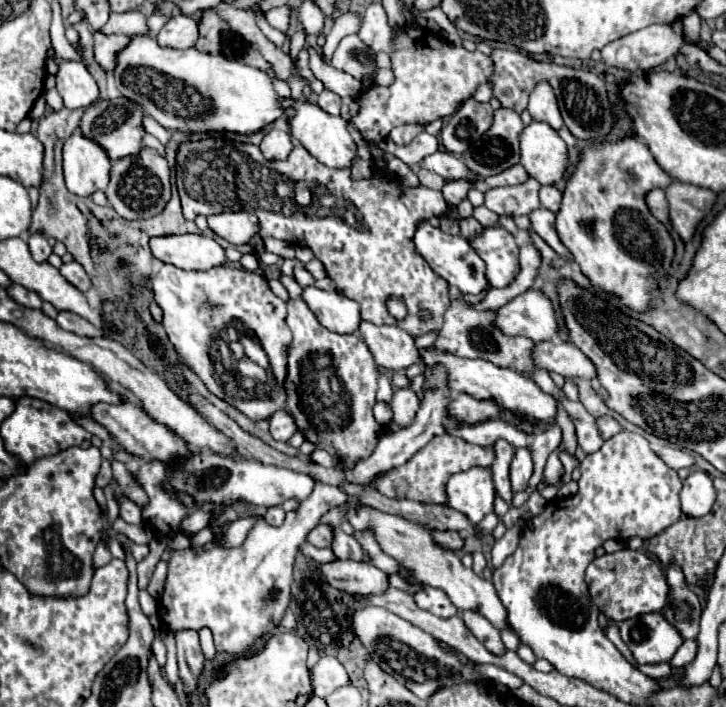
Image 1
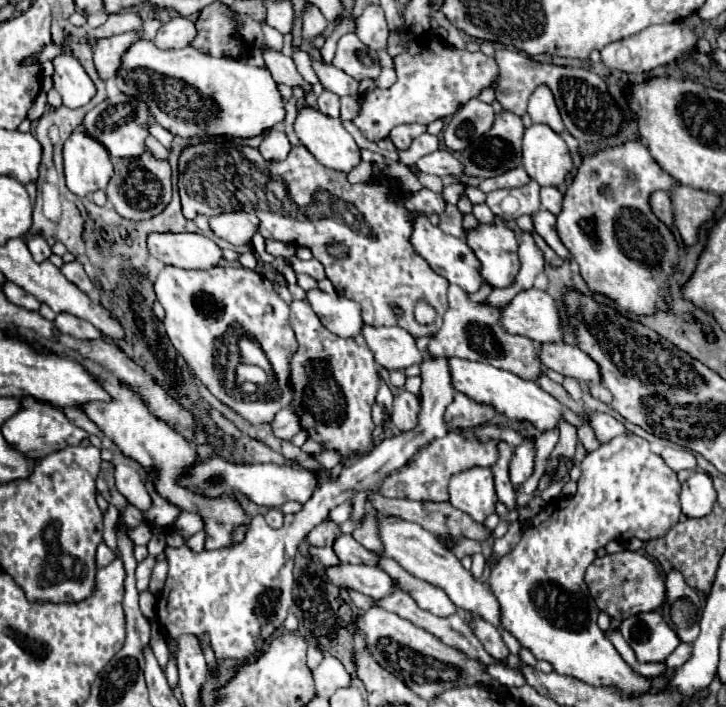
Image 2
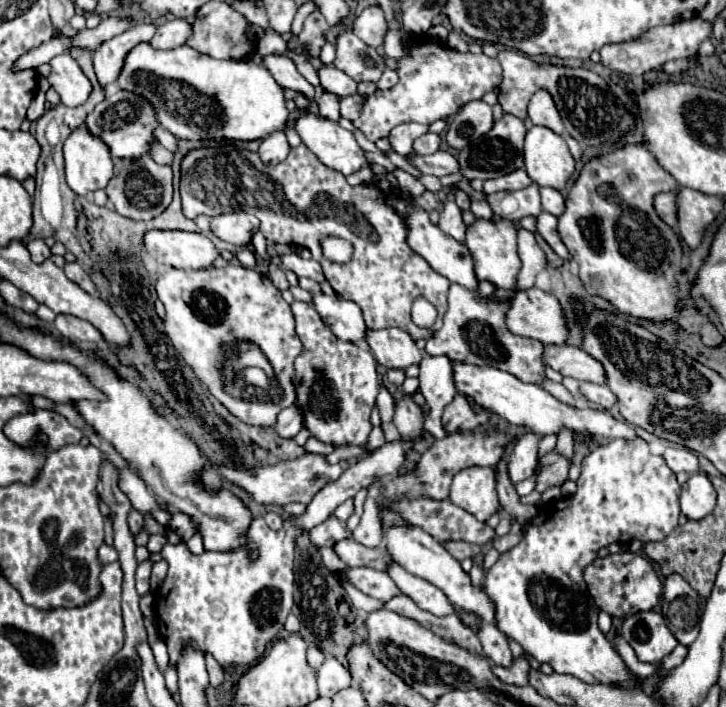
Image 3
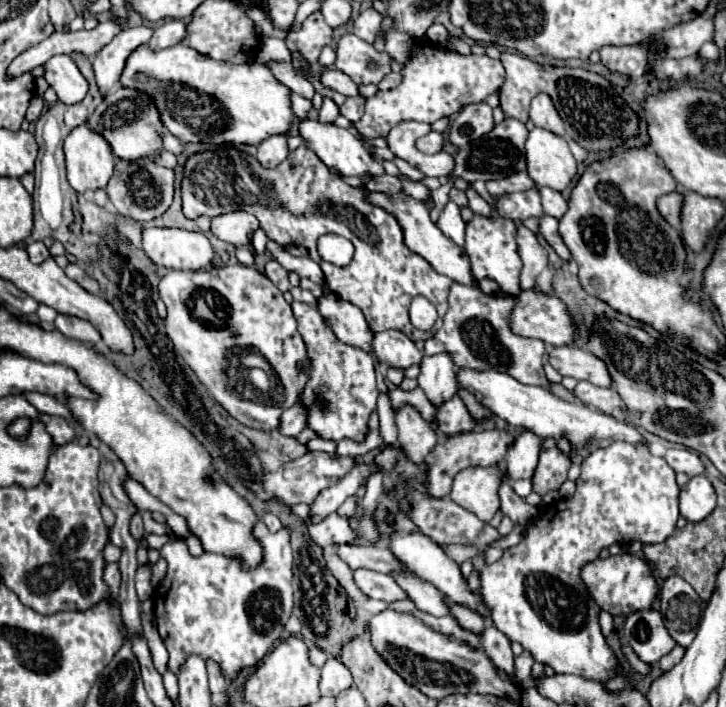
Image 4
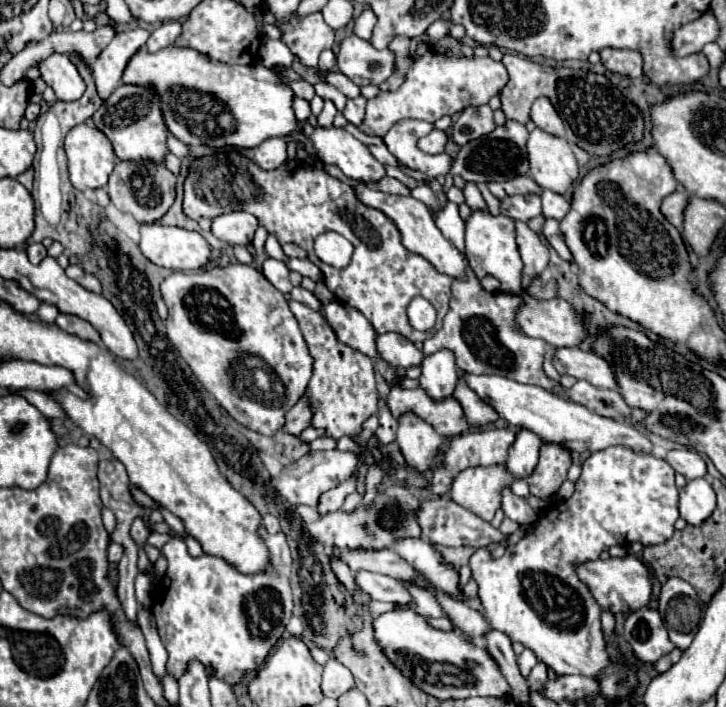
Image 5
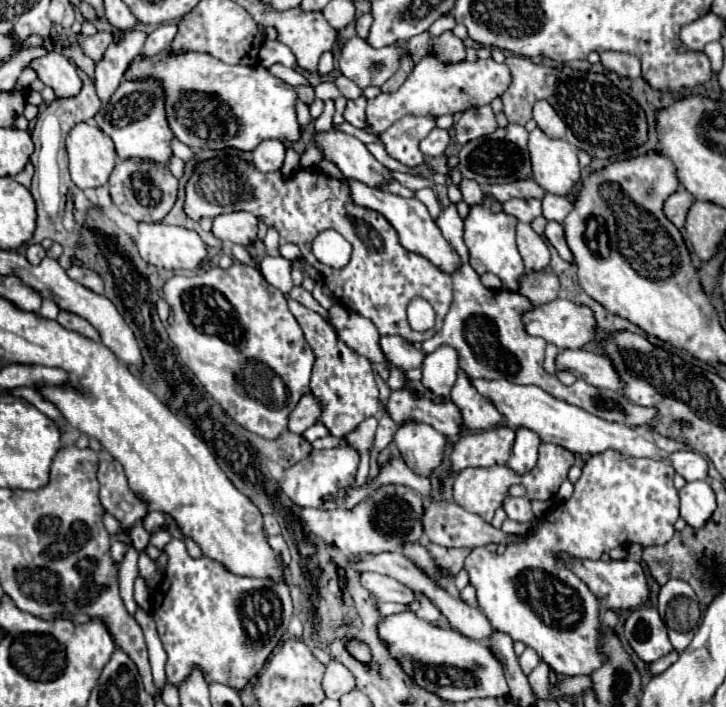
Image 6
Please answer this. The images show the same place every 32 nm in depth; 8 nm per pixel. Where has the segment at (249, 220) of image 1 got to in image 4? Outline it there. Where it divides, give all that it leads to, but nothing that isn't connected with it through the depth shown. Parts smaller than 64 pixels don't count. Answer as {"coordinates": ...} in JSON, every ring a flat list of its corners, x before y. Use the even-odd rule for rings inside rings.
{"coordinates":[[244,210,220,214,220,216,212,218,212,234,234,246,248,246,252,242,252,234,256,230,258,230,256,216,252,216]]}

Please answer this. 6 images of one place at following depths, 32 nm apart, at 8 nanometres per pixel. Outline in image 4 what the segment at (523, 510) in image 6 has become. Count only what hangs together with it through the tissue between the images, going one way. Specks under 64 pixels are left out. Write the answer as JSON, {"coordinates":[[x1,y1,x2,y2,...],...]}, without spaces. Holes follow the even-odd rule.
{"coordinates":[[504,480,504,484,500,486,500,500,502,500,502,512,520,526,530,524,538,514,538,510,534,506,530,506,524,498,514,494,508,480]]}

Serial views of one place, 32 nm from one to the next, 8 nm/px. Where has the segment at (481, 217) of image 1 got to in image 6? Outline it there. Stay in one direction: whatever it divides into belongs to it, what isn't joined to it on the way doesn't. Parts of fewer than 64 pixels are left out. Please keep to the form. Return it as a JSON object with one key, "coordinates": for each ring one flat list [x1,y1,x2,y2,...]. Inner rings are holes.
{"coordinates":[[462,178,460,184,462,184,462,186,460,186,462,198,464,198,464,202,466,202,468,206,474,206,474,204,480,204,480,202,482,202,484,192,482,192,482,188,480,188,480,184,478,184,476,180,466,180,466,178]]}

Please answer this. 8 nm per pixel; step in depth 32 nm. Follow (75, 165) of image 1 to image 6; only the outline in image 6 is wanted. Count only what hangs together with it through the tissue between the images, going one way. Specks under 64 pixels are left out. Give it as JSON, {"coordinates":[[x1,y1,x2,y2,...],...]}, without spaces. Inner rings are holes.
{"coordinates":[[76,124,68,138,66,150,70,158,70,176,82,190,98,188,108,182,116,166,116,150,110,136,94,124]]}

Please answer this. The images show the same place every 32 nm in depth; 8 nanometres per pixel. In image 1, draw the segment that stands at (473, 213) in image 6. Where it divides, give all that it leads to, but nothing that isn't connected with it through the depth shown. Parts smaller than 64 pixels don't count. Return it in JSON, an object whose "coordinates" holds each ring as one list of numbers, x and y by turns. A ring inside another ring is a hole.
{"coordinates":[[484,228,478,236,468,240,470,246,486,264,486,278,494,288,506,288,518,274,518,246,514,236,498,228]]}

